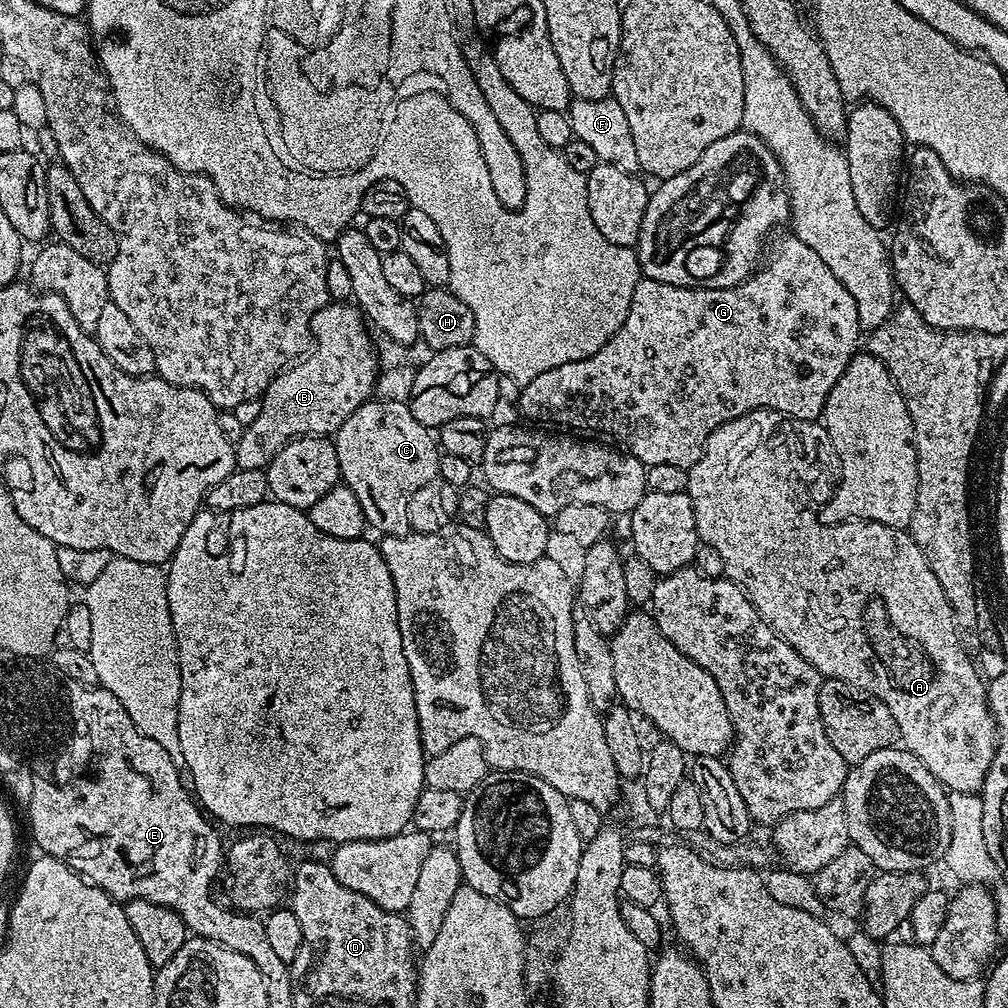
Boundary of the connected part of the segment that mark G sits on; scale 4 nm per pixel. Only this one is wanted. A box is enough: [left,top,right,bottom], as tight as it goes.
[520,234,862,470]

